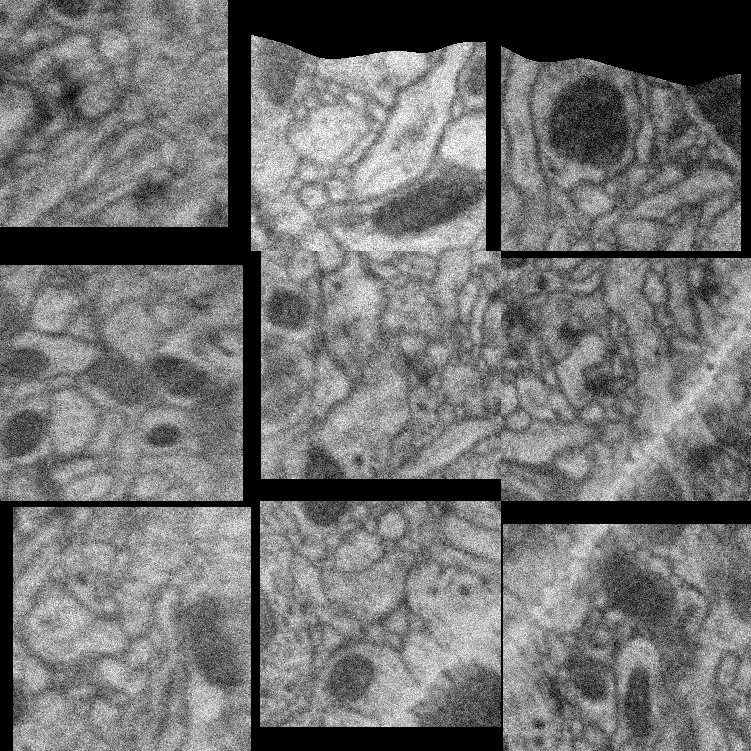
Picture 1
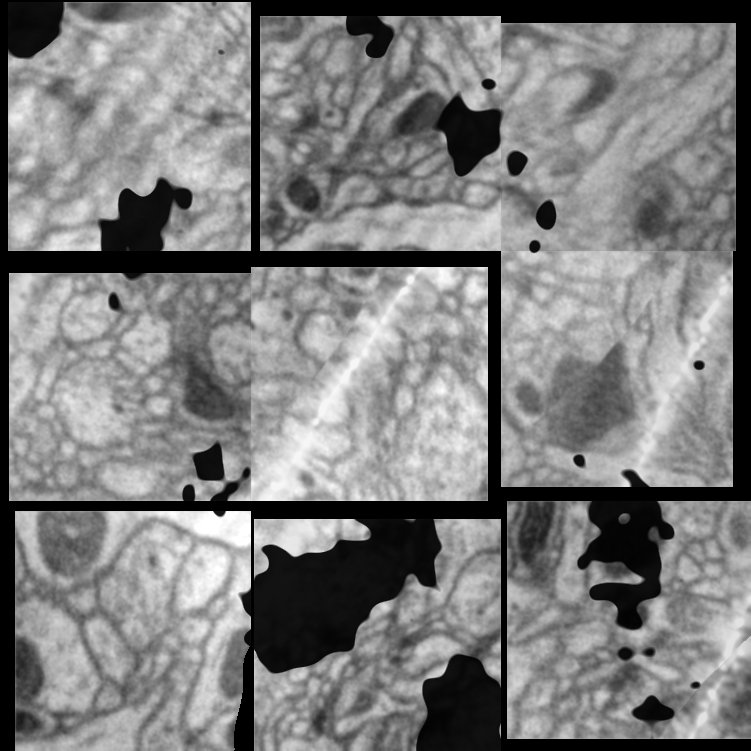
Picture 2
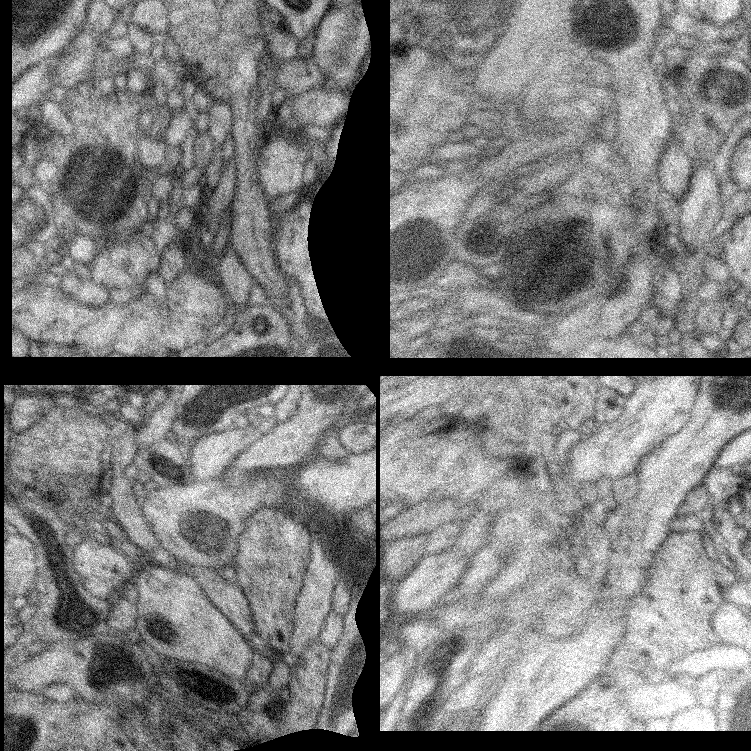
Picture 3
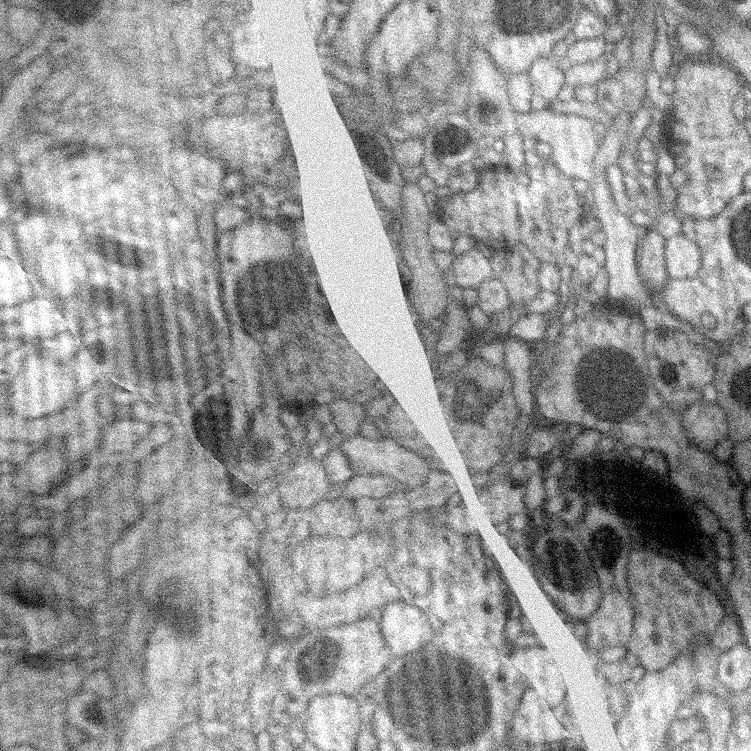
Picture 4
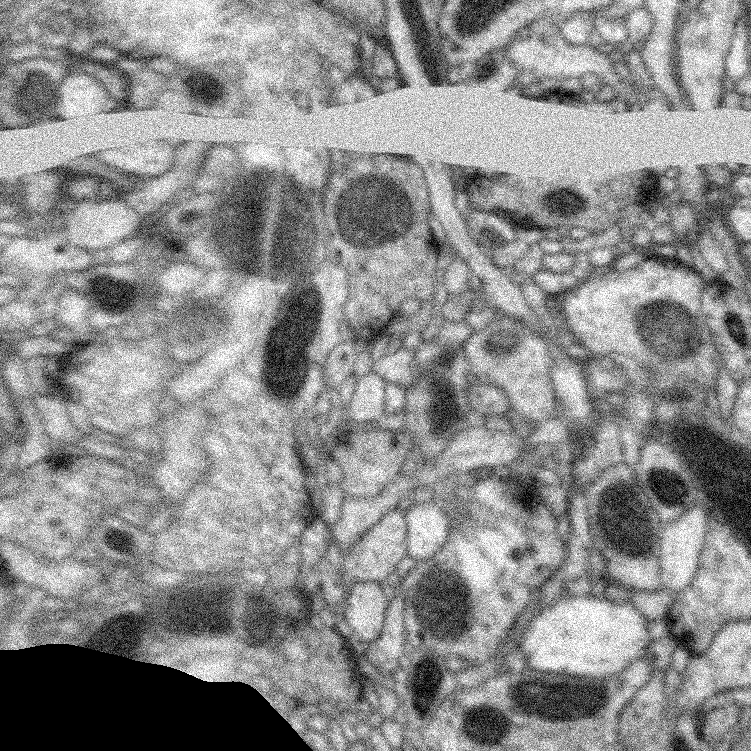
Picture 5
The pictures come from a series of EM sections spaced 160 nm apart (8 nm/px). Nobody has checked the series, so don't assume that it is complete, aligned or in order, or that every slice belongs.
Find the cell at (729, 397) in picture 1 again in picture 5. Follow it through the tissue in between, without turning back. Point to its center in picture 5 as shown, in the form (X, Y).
(750, 224)

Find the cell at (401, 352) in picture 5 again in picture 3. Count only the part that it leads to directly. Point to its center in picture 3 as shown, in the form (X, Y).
(654, 701)

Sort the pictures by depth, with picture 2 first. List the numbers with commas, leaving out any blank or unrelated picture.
2, 3, 5, 4, 1

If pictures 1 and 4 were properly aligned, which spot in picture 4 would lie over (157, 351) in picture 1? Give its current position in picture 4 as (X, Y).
(86, 278)

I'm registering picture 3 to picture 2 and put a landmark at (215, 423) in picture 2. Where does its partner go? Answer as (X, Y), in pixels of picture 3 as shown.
(89, 628)

